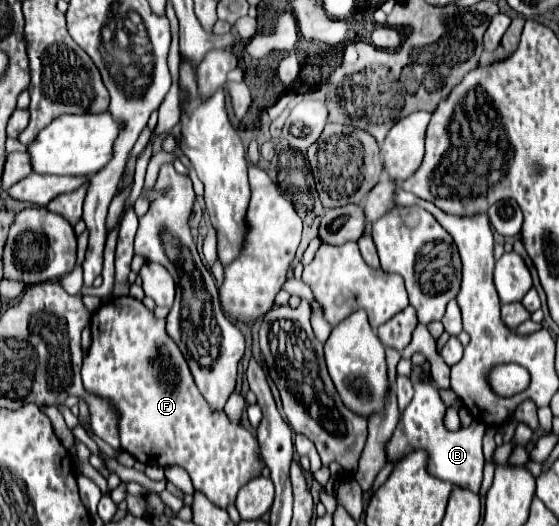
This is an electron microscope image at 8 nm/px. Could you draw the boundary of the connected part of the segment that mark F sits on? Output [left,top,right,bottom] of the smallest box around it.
[81,296,265,508]

